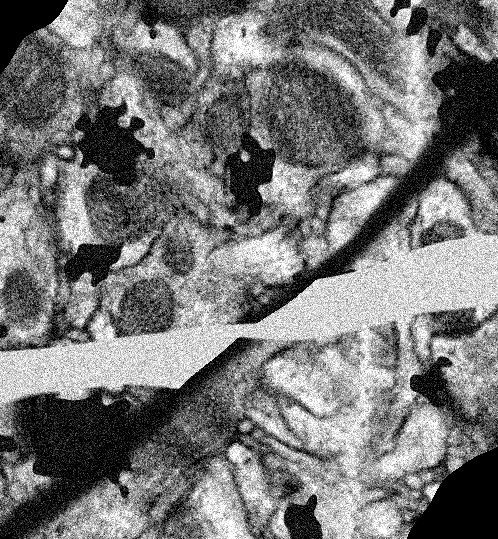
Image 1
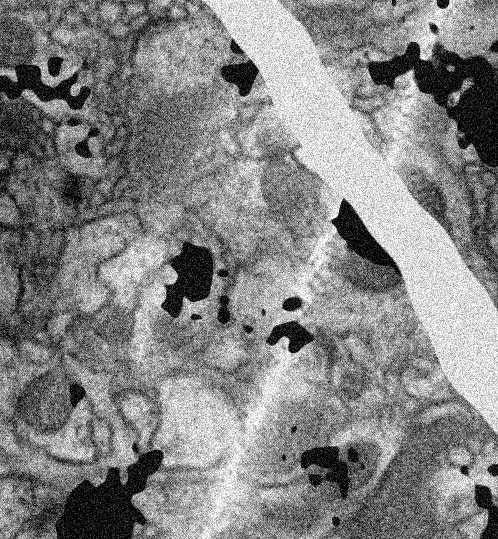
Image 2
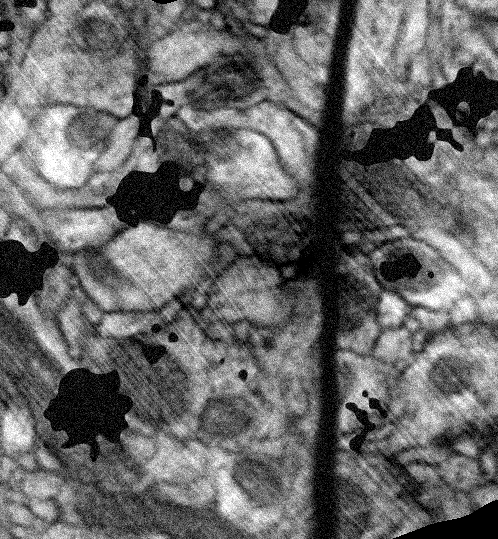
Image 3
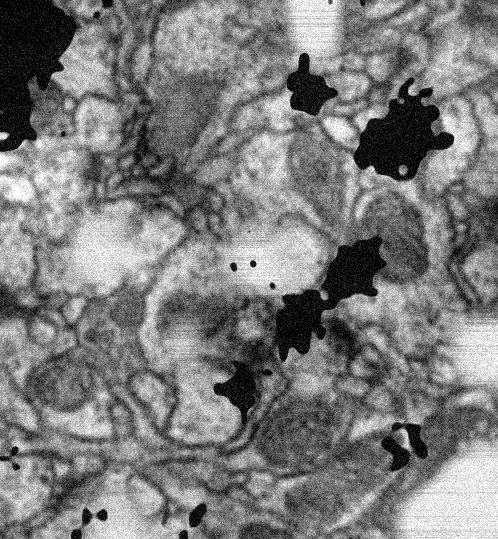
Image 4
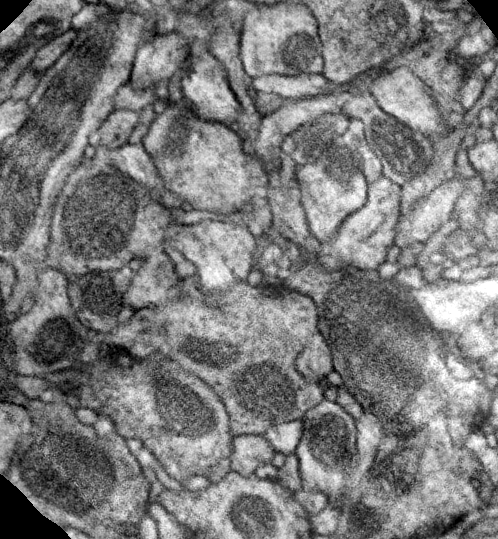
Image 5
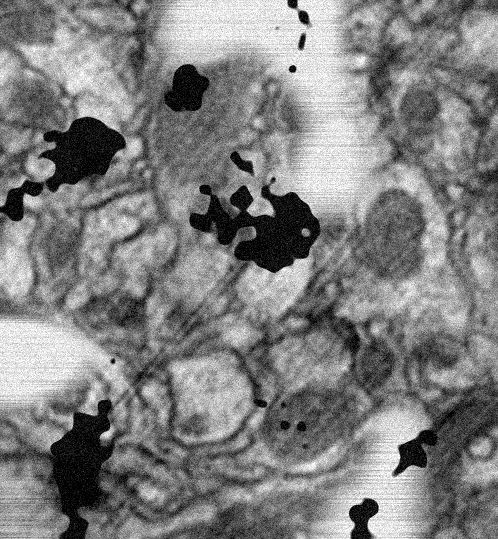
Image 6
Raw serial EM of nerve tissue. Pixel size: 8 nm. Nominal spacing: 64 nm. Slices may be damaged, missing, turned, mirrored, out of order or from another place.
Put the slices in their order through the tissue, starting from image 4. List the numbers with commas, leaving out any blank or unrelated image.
4, 2, 6, 1, 3, 5

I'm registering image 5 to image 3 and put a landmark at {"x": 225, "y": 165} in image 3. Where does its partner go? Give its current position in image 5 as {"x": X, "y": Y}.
{"x": 323, "y": 176}

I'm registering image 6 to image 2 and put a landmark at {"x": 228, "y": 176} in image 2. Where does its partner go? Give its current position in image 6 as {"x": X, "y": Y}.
{"x": 252, "y": 151}

